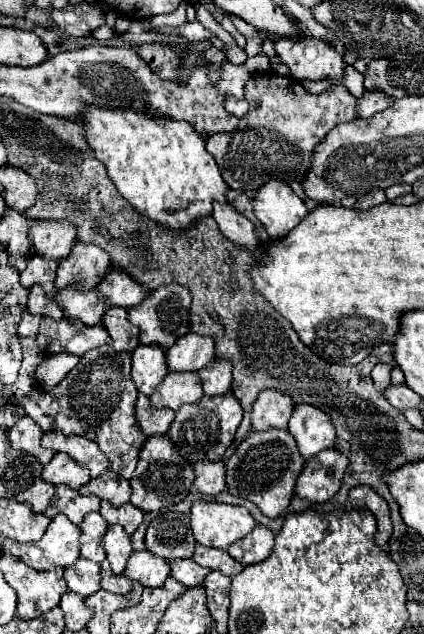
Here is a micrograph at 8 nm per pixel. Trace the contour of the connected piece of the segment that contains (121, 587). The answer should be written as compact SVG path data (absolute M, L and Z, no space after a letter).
M102 562L102 588L112 592L112 594L128 594L132 590L132 582L126 578L126 576L116 576L112 570L110 570L110 562Z

